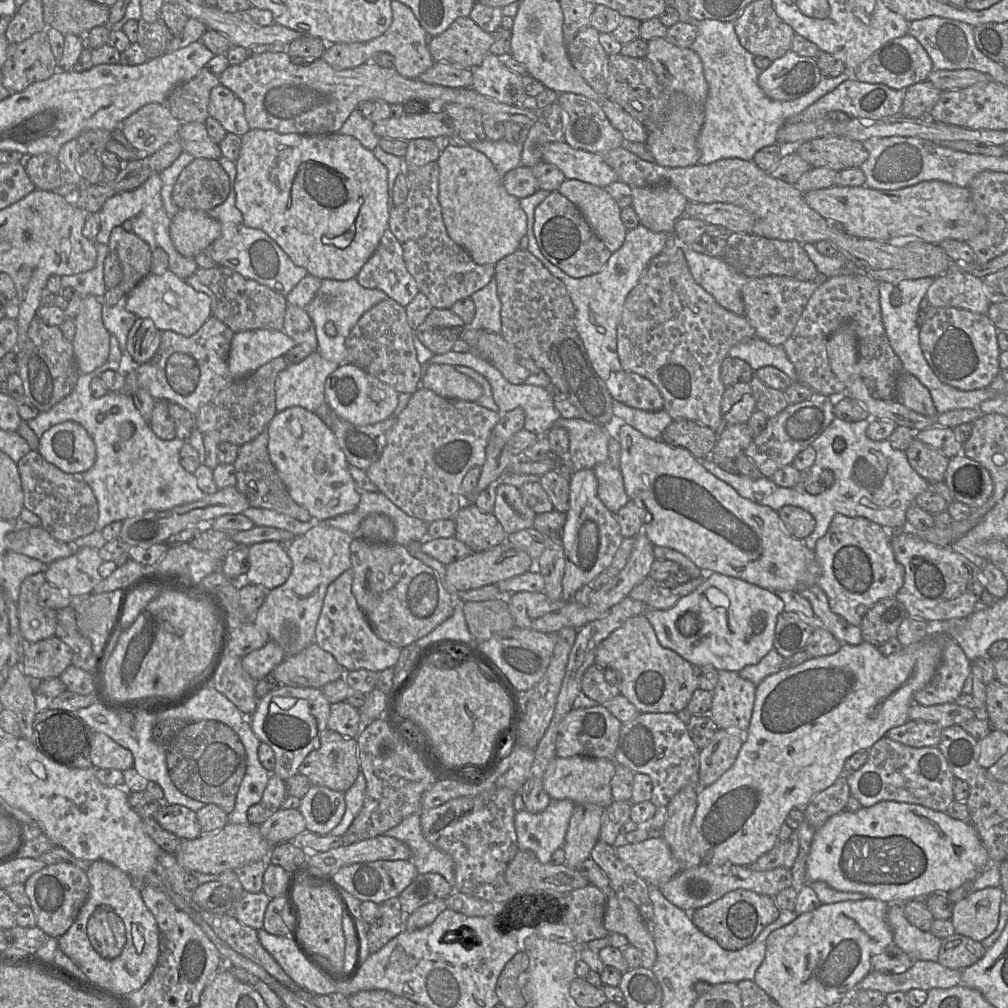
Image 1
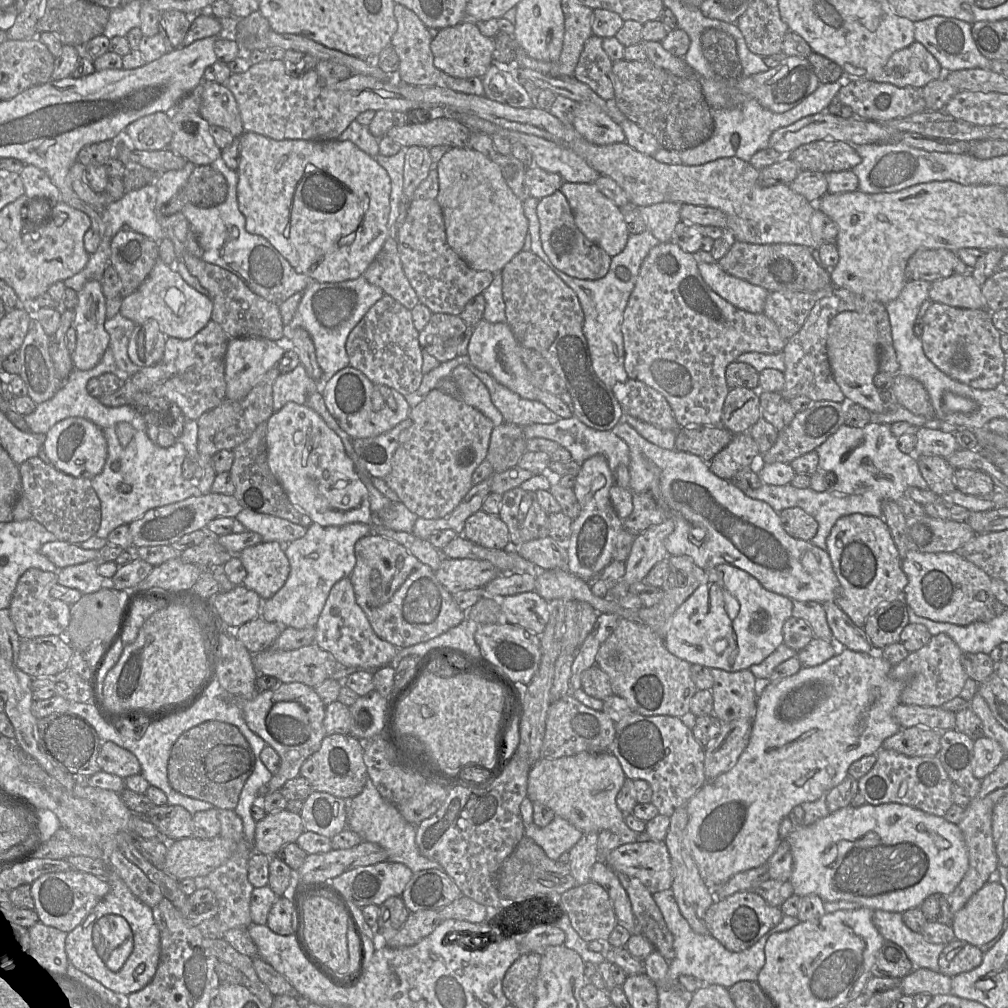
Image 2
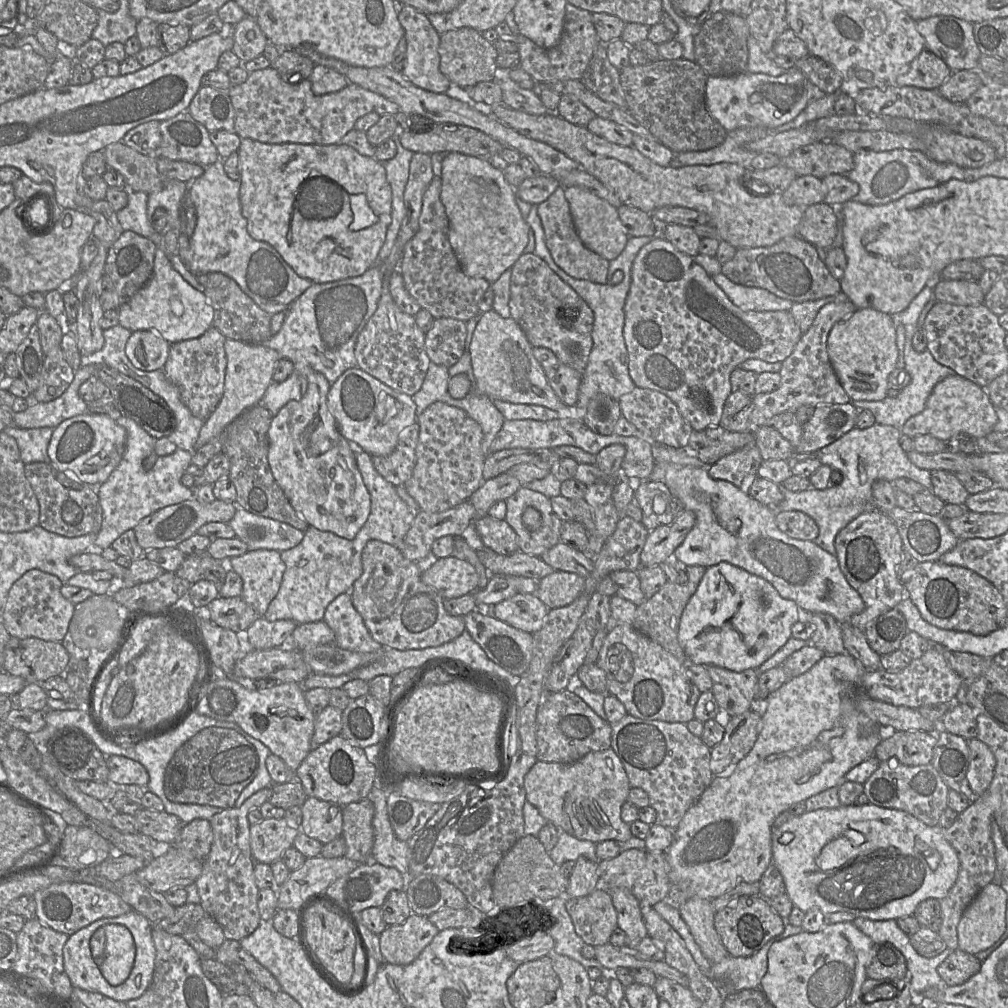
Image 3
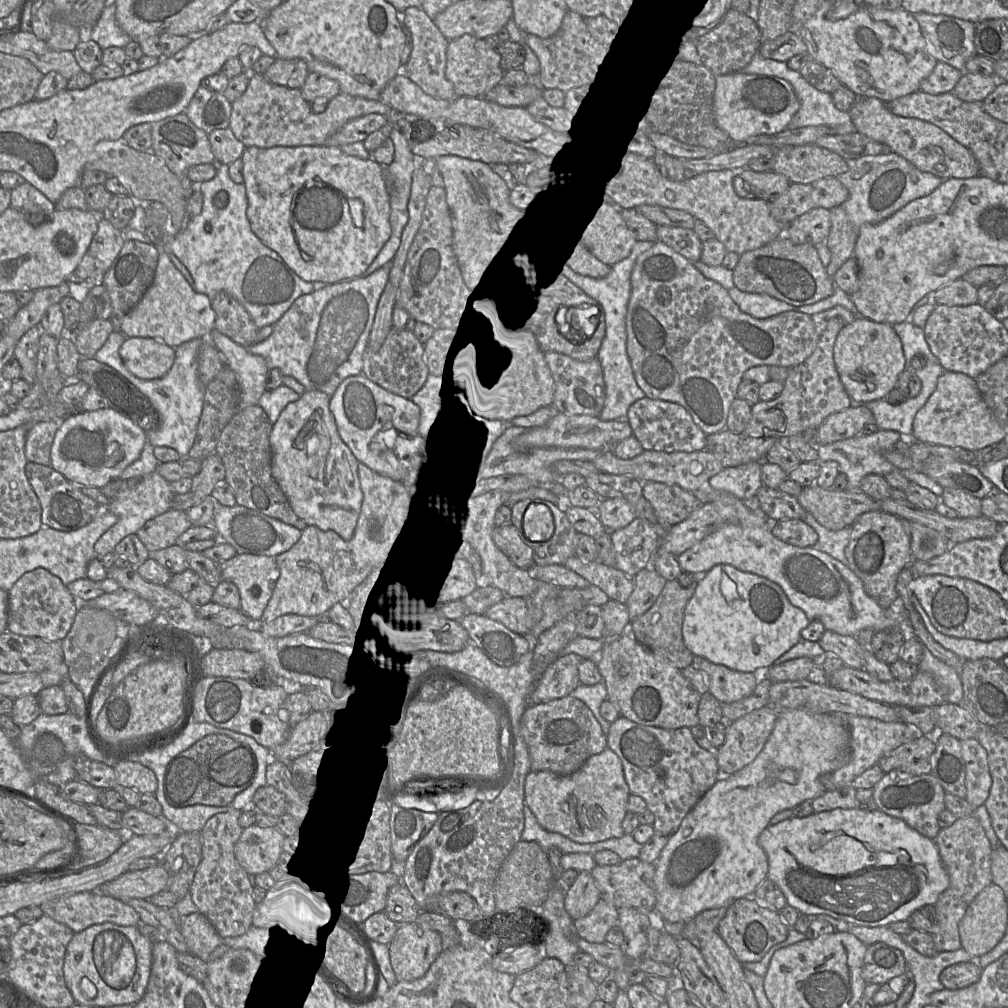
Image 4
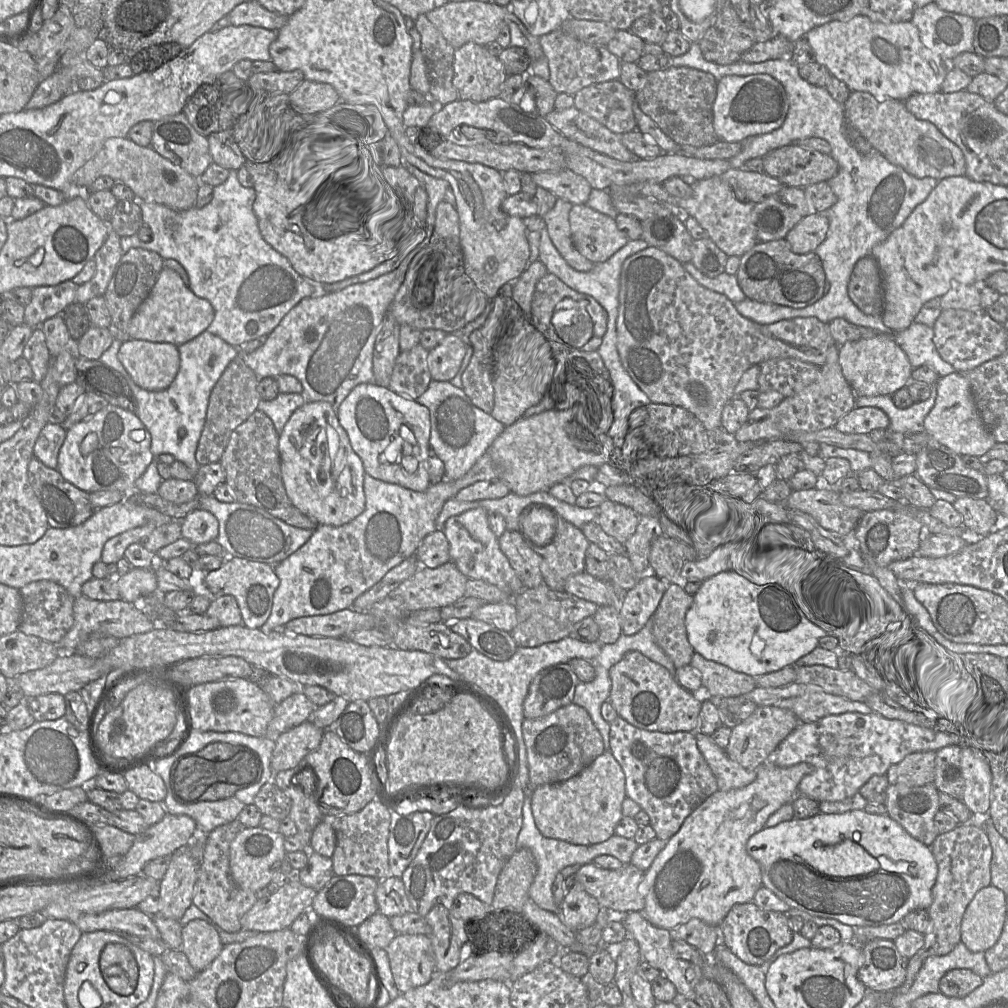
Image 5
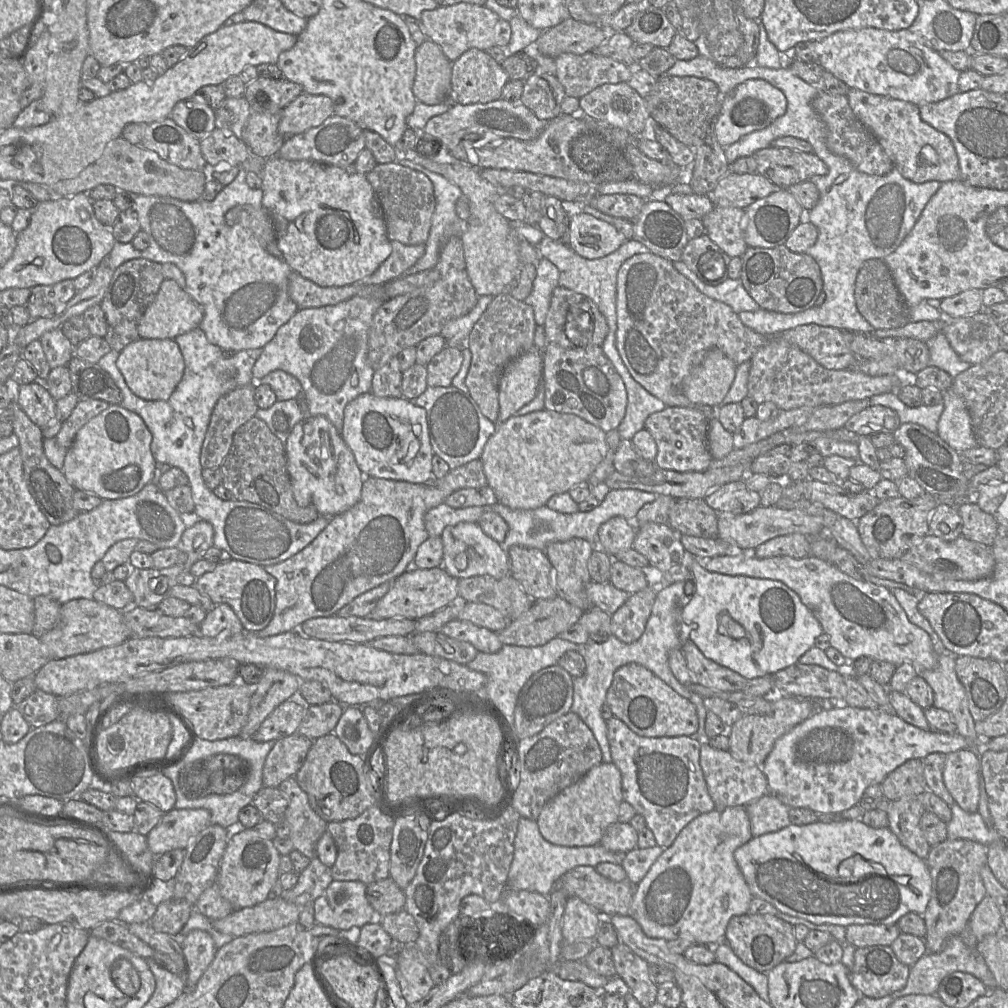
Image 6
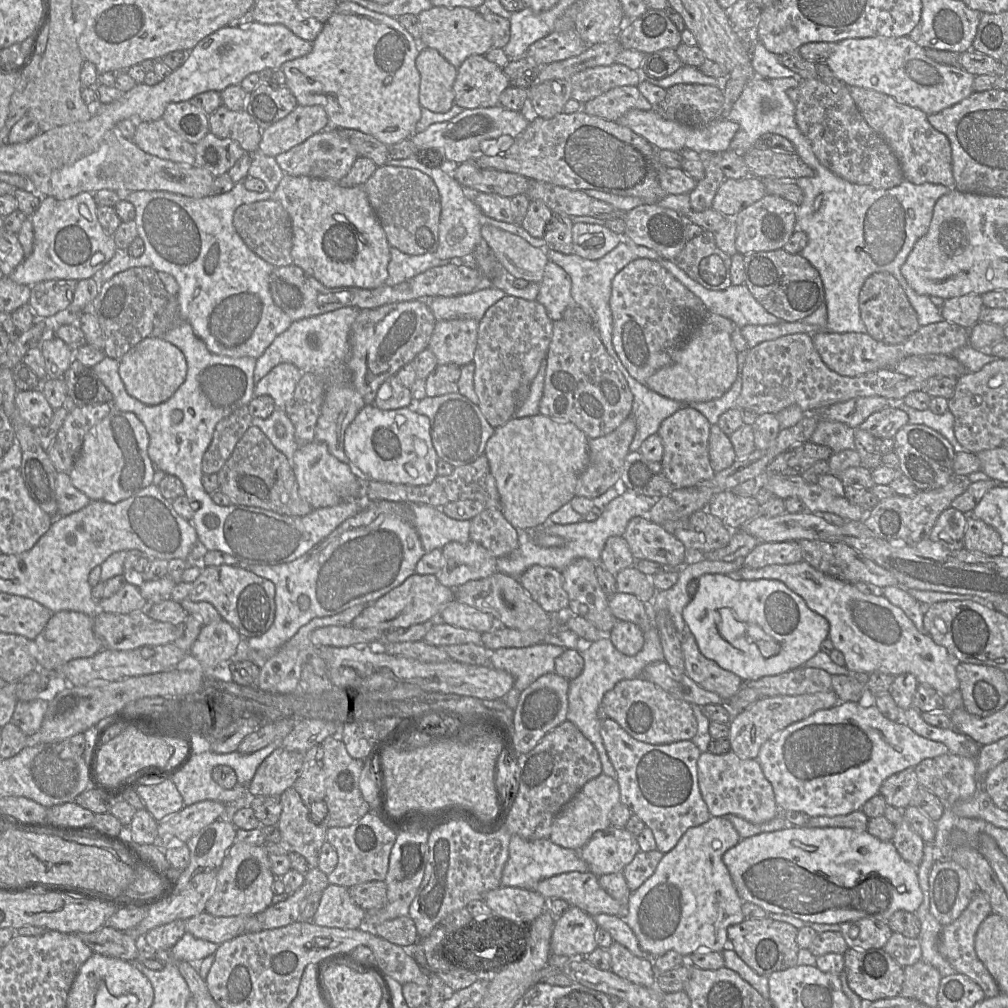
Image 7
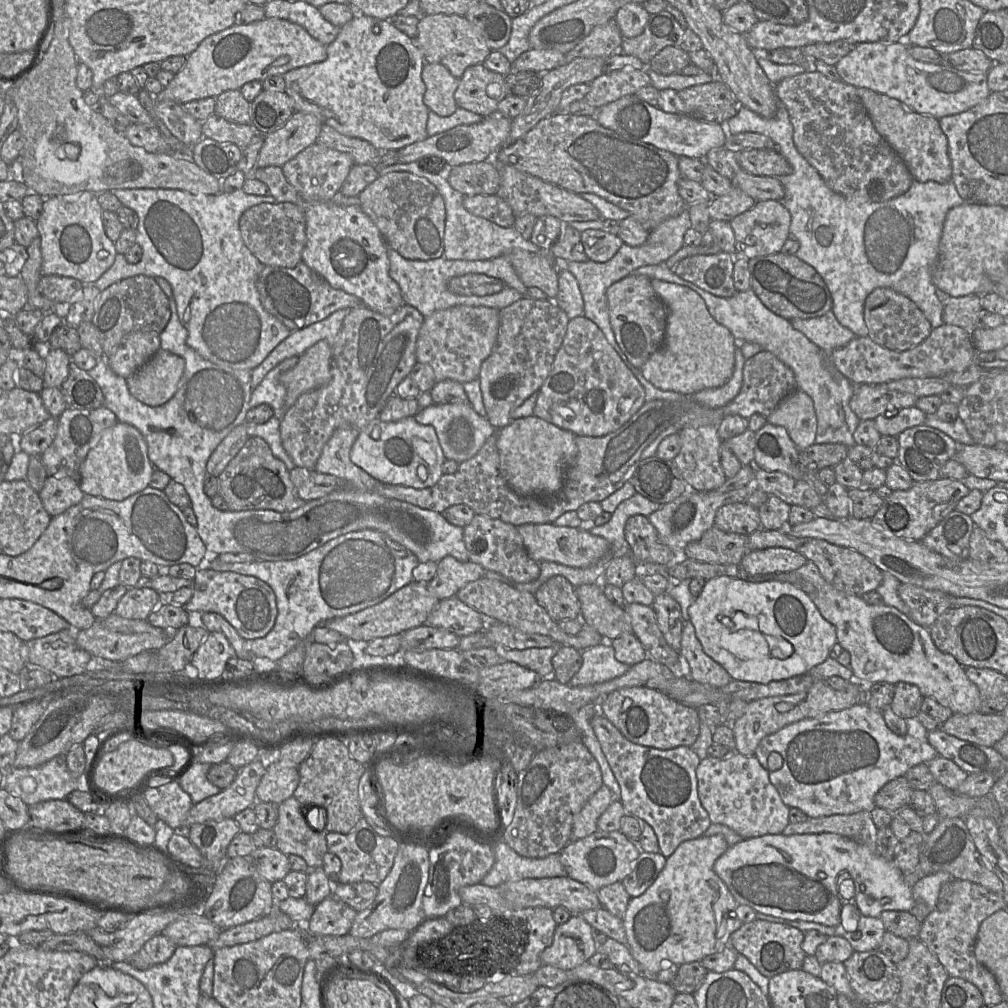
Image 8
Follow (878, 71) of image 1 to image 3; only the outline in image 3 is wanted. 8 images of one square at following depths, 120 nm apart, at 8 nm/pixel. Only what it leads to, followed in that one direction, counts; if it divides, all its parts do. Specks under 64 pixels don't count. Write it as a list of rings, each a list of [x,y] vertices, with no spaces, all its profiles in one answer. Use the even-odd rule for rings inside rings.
[[[925,48],[896,79],[896,86],[938,89],[951,75],[947,64]]]

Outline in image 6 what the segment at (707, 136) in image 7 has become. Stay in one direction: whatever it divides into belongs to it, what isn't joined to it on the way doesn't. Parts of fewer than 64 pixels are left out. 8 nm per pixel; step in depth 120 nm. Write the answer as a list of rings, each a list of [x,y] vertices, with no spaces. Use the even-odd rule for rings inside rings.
[[[749,79],[723,96],[721,110],[715,121],[715,134],[719,144],[727,147],[741,137],[761,130],[782,116],[787,109],[784,93],[763,79]]]

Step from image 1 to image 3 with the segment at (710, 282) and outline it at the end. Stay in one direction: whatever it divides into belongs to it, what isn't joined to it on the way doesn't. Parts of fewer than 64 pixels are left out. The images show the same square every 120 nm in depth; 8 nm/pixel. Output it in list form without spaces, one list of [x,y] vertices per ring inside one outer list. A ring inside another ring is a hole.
[[[723,273],[711,277],[733,304],[744,311],[789,311],[794,304],[793,301],[780,298],[766,289],[736,284]]]

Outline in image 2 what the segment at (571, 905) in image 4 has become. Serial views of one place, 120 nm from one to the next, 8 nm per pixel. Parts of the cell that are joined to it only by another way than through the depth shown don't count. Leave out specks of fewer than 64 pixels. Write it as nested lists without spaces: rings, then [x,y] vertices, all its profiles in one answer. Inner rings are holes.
[[[583,833],[579,841],[569,850],[570,873],[577,885],[590,881],[590,871],[599,860],[597,850],[598,833]]]

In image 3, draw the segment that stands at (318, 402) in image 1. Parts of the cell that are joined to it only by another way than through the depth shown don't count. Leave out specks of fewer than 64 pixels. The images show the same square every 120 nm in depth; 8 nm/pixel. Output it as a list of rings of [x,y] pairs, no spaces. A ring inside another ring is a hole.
[[[293,372],[286,380],[282,382],[272,382],[261,402],[274,417],[279,410],[289,401],[299,401],[302,398],[300,391],[299,373]]]

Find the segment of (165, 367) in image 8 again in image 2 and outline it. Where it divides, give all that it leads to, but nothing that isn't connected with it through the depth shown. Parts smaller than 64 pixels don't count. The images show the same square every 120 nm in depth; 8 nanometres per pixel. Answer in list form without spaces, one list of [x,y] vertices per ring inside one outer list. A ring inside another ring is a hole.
[[[148,320],[143,324],[137,324],[129,338],[128,356],[130,360],[138,367],[150,367],[163,357],[165,342],[167,336],[163,334],[155,320]]]

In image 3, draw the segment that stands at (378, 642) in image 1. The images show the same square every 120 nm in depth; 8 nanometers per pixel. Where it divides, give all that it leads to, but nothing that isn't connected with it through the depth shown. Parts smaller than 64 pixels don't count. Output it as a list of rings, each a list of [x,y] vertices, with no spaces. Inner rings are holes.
[[[349,592],[340,594],[327,606],[323,621],[333,630],[334,644],[341,649],[359,653],[372,653],[383,648],[380,643],[372,638],[361,615],[353,606]]]

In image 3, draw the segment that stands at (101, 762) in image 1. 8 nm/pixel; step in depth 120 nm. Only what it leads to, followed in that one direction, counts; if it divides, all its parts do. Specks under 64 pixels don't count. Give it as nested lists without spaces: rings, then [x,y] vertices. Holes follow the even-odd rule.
[[[119,755],[106,756],[109,769],[108,781],[113,785],[139,785],[147,787],[149,774],[139,762]]]

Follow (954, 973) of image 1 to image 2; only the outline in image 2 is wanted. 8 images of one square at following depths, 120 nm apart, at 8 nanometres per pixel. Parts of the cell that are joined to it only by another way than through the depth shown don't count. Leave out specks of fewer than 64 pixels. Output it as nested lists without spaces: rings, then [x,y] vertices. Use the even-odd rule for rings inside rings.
[[[920,968],[901,978],[900,987],[905,996],[921,993],[930,996],[950,994],[951,978],[941,972]]]

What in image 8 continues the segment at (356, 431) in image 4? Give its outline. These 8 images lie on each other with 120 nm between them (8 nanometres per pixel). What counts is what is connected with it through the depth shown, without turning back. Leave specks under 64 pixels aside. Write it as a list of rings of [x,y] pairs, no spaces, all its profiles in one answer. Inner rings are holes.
[[[414,417],[396,422],[373,420],[359,432],[350,451],[350,460],[381,483],[416,489],[431,487],[438,482],[445,459],[435,429],[419,424]]]

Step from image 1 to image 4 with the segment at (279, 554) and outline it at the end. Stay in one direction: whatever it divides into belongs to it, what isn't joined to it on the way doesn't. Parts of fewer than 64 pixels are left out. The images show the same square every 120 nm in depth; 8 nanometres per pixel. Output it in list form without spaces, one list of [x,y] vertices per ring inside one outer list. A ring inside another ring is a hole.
[[[237,554],[232,559],[218,565],[222,579],[230,581],[238,587],[241,611],[251,621],[260,621],[280,577],[276,558]]]

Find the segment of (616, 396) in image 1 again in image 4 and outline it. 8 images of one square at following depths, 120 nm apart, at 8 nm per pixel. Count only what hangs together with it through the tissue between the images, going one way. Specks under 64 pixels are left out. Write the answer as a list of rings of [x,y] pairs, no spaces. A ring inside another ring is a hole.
[[[641,398],[628,409],[626,419],[632,433],[644,450],[663,452],[695,452],[706,447],[707,435],[694,422],[690,413],[680,404],[665,400]]]

